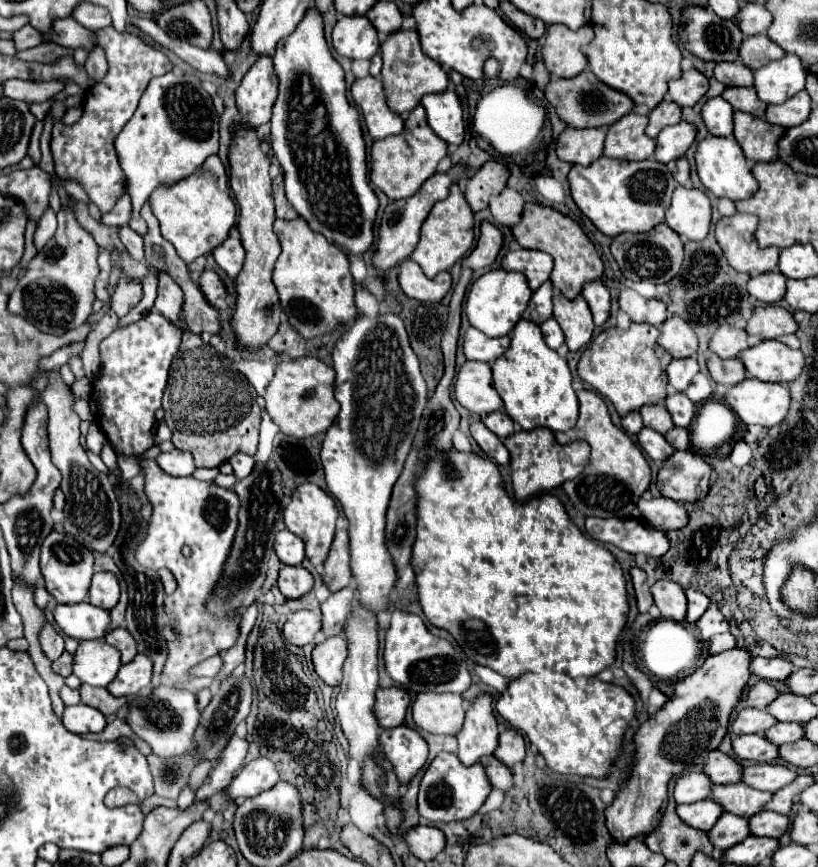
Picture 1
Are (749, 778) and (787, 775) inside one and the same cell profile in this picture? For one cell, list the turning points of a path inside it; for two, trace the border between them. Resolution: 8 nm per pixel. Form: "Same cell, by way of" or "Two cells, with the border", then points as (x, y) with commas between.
Same cell, by way of (757, 780)

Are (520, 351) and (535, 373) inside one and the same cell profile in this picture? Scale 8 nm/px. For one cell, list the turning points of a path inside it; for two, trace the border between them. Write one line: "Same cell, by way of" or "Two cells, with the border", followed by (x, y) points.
Same cell, by way of (530, 363)

